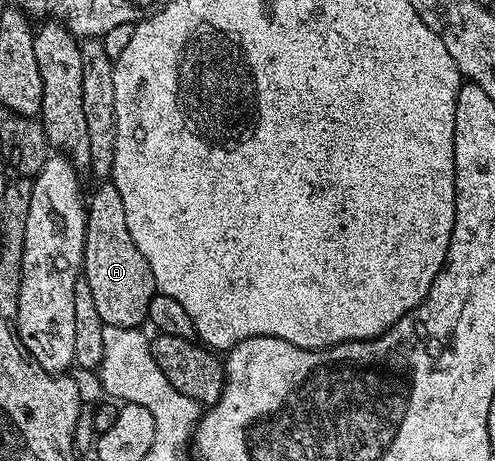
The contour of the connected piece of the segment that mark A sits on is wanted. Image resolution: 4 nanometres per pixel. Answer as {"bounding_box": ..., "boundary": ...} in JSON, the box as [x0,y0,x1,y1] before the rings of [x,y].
{"bounding_box":[82,181,158,328],"boundary":[[[111,181],[101,182],[99,186],[86,211],[82,275],[94,293],[101,324],[139,328],[147,320],[150,301],[158,294],[154,273],[150,273],[142,249],[134,245],[134,237],[130,237],[130,229],[126,229],[126,209],[122,209],[118,189]]]}

